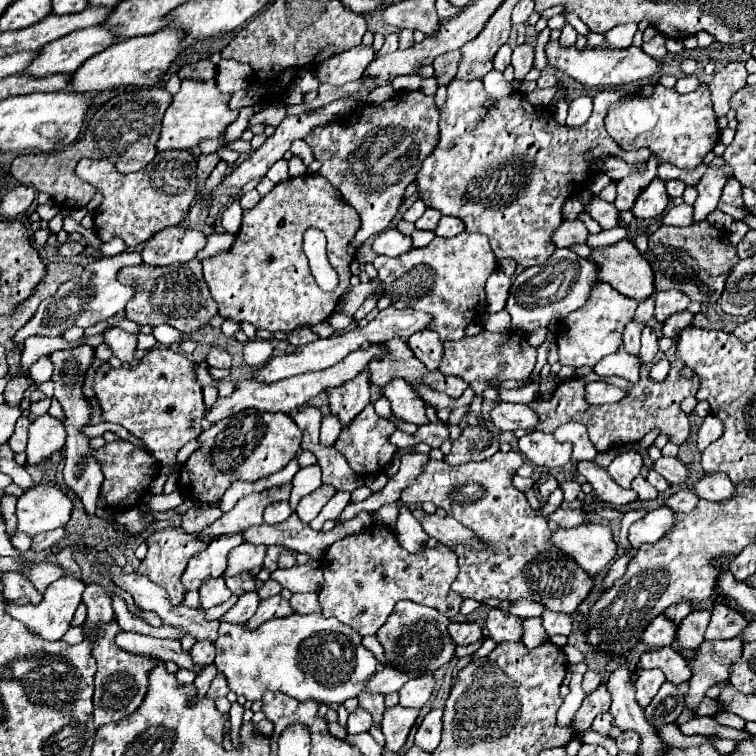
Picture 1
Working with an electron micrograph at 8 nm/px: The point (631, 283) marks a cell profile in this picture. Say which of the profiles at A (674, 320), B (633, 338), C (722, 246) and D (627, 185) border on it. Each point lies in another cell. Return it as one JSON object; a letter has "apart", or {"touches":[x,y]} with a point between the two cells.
{"A":"apart","B":"apart","C":{"touches":[651,270]},"D":"apart"}

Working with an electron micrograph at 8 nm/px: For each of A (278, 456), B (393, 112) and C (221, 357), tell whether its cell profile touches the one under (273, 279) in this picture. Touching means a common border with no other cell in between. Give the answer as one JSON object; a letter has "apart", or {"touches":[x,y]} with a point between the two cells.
{"A":"apart","B":{"touches":[347,204]},"C":"apart"}

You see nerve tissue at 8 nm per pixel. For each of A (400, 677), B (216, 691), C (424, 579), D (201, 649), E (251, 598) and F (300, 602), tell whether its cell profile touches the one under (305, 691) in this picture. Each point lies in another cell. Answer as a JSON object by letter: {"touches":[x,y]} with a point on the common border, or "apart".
{"A":{"touches":[371,677]},"B":{"touches":[225,680]},"C":{"touches":[343,622]},"D":{"touches":[215,652]},"E":{"touches":[232,623]},"F":{"touches":[307,613]}}

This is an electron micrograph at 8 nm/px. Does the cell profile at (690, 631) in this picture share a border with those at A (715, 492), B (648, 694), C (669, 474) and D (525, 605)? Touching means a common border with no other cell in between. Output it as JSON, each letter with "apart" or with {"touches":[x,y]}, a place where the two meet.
{"A":"apart","B":"apart","C":"apart","D":"apart"}

